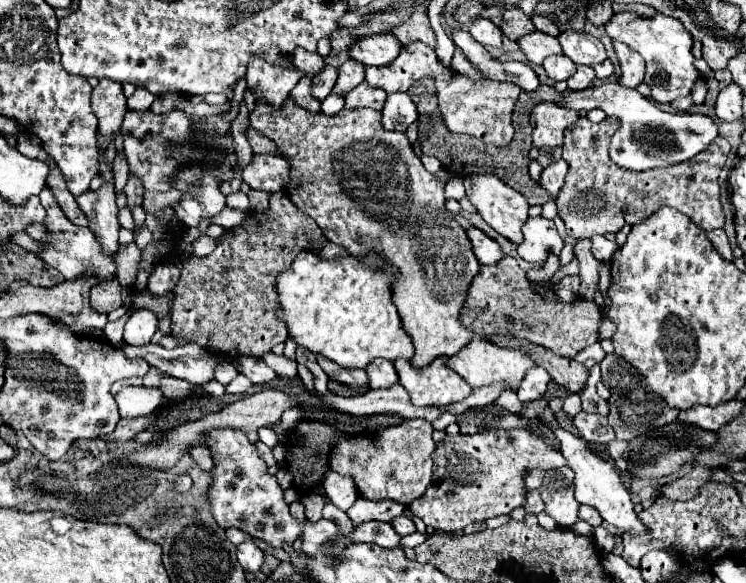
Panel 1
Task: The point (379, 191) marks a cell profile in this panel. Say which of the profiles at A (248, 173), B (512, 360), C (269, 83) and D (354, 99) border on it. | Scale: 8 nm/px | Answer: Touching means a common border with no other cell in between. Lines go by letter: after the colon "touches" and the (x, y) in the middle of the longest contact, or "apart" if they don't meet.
A: touches (288, 169)
B: touches (461, 348)
C: touches (271, 106)
D: touches (361, 108)

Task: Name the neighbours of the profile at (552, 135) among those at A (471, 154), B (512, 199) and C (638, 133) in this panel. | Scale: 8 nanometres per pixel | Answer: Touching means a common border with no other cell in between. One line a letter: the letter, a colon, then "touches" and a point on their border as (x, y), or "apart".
A: touches (529, 116)
B: apart
C: touches (566, 107)

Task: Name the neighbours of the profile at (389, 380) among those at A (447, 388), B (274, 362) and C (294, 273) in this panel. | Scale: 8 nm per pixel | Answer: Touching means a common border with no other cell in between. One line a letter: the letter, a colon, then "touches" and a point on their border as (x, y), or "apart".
A: touches (396, 372)
B: apart
C: touches (380, 358)

